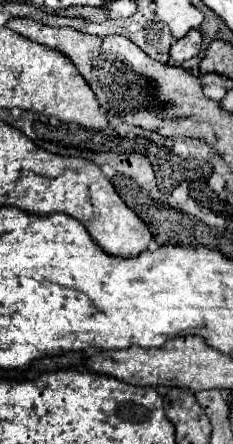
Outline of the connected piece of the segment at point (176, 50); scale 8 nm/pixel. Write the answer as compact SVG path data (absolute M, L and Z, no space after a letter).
M191 30L189 34L185 34L183 38L179 38L173 46L171 46L171 58L181 64L183 60L189 60L193 56L199 54L201 50L201 42L203 42L203 36L199 30Z

